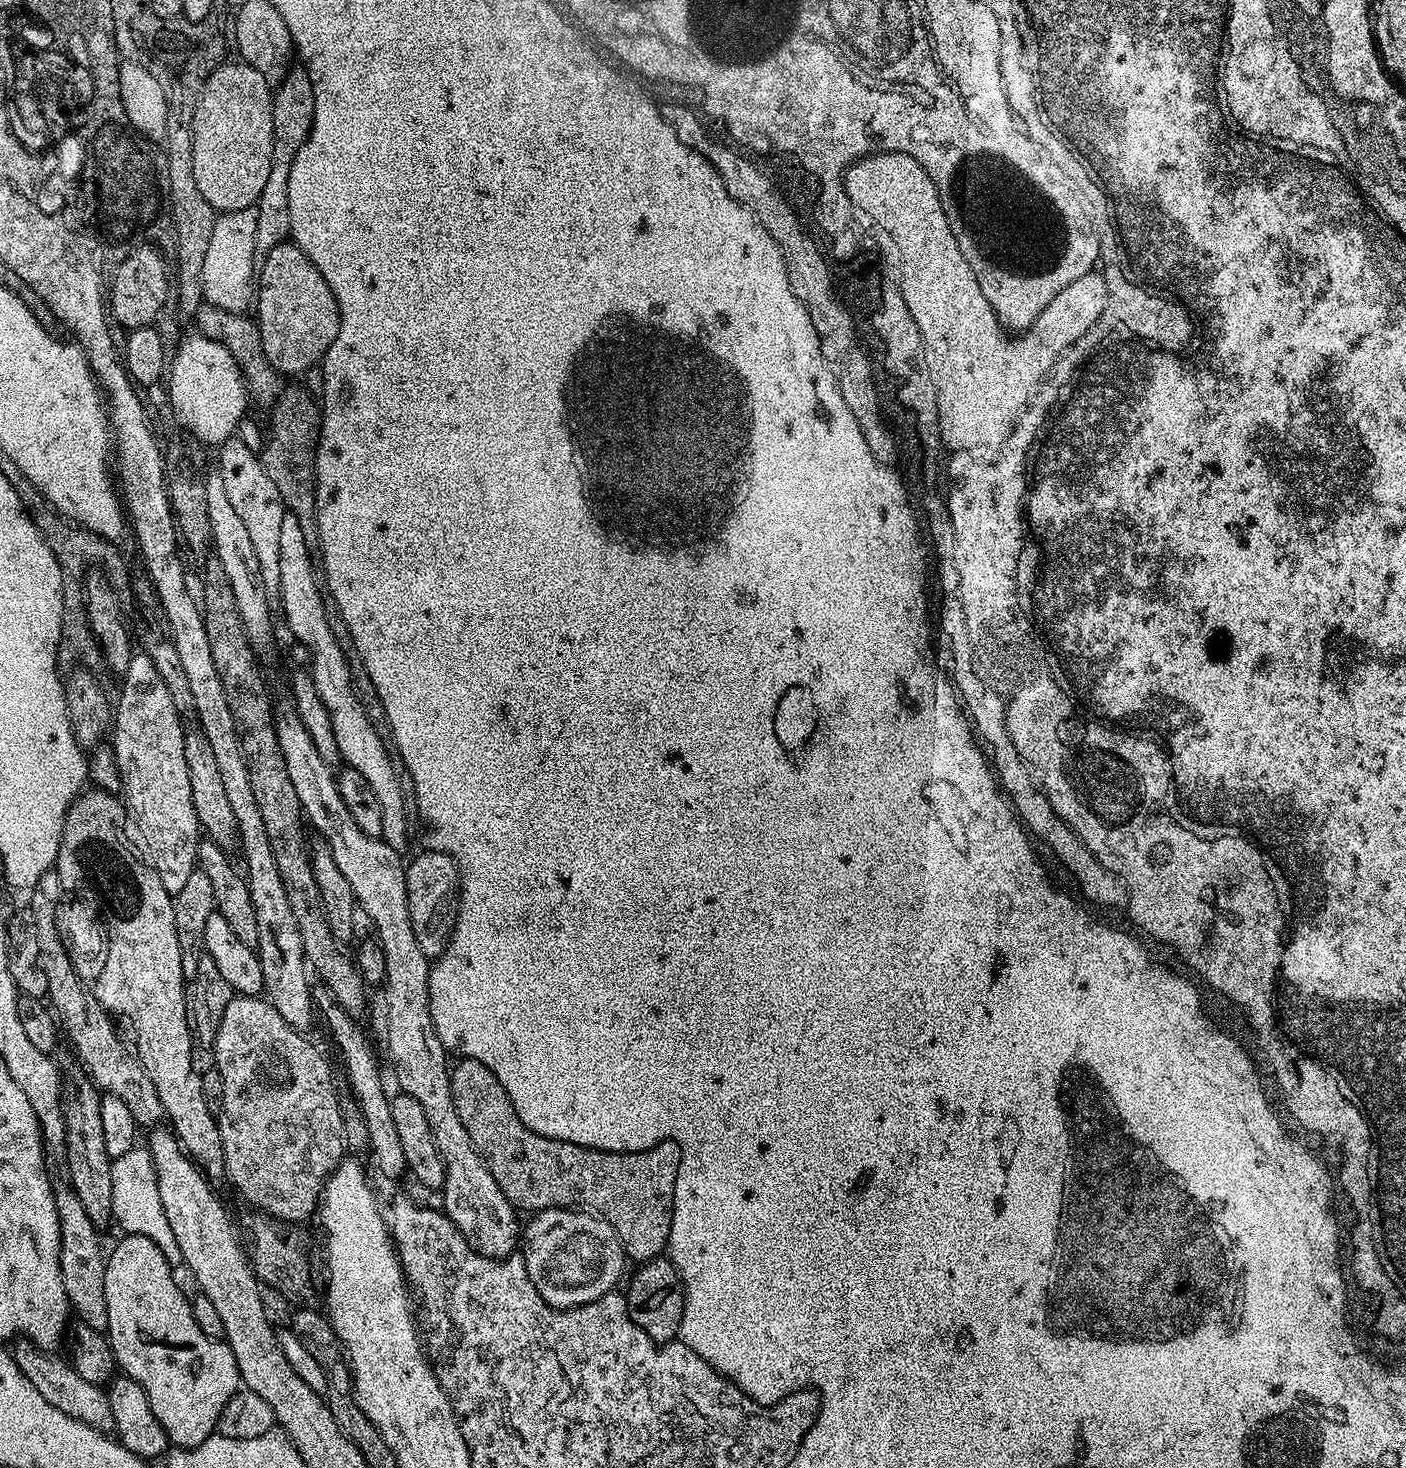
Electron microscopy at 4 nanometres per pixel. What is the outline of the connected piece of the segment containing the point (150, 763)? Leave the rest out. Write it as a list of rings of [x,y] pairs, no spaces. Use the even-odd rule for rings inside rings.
[[[133,655],[130,666],[122,674],[124,689],[120,701],[114,704],[114,727],[110,732],[110,747],[116,755],[118,770],[121,772],[122,803],[126,813],[128,837],[136,845],[137,852],[158,874],[162,886],[176,897],[178,890],[190,874],[197,871],[198,853],[202,829],[198,814],[194,814],[194,798],[190,798],[190,770],[186,770],[186,746],[184,745],[185,725],[180,725],[182,714],[162,682],[162,674],[149,656]]]

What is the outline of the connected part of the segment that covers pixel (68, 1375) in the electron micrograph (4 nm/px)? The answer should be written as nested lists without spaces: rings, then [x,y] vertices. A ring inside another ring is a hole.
[[[23,1338],[13,1343],[12,1355],[18,1368],[26,1374],[26,1378],[30,1379],[38,1394],[50,1405],[58,1407],[77,1420],[99,1422],[98,1420],[109,1419],[108,1396],[105,1389],[83,1380],[65,1357],[62,1359],[56,1356],[57,1353],[41,1349],[32,1341]]]

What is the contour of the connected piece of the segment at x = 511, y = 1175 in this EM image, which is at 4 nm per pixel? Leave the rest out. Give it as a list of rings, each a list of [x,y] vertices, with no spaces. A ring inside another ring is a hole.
[[[461,1059],[459,1061],[460,1065],[453,1067],[451,1069],[450,1075],[452,1078],[452,1081],[450,1082],[450,1090],[452,1091],[452,1097],[454,1098],[454,1110],[458,1110],[458,1118],[462,1118],[462,1126],[466,1126],[466,1134],[470,1134],[470,1142],[474,1142],[474,1146],[478,1150],[478,1154],[482,1154],[482,1158],[486,1162],[486,1166],[490,1170],[490,1174],[494,1174],[494,1182],[498,1182],[498,1186],[502,1190],[502,1194],[506,1194],[506,1198],[508,1201],[512,1204],[512,1207],[517,1210],[523,1210],[523,1208],[529,1208],[529,1213],[535,1214],[537,1212],[542,1211],[543,1208],[572,1208],[575,1206],[577,1209],[580,1210],[587,1210],[597,1216],[600,1217],[601,1220],[605,1220],[607,1224],[611,1226],[611,1228],[614,1229],[614,1231],[618,1234],[618,1238],[620,1239],[620,1244],[622,1247],[624,1247],[624,1255],[627,1257],[629,1261],[632,1260],[650,1260],[646,1262],[652,1262],[656,1259],[655,1256],[659,1254],[660,1251],[667,1249],[670,1244],[670,1222],[672,1221],[672,1207],[674,1206],[674,1181],[673,1177],[678,1176],[678,1166],[679,1166],[679,1150],[677,1148],[672,1148],[671,1145],[665,1145],[664,1148],[657,1149],[656,1152],[651,1150],[642,1150],[641,1152],[603,1152],[602,1150],[594,1150],[593,1148],[587,1148],[586,1146],[574,1146],[574,1142],[562,1142],[561,1140],[555,1140],[554,1138],[546,1138],[542,1134],[534,1134],[534,1130],[530,1130],[525,1124],[522,1122],[522,1118],[518,1118],[518,1114],[514,1114],[514,1106],[510,1102],[510,1098],[506,1094],[506,1090],[502,1090],[502,1082],[498,1082],[498,1078],[494,1078],[494,1074],[488,1069],[486,1066],[482,1066],[482,1062],[480,1060],[465,1060]],[[608,1176],[620,1176],[620,1178],[624,1178],[624,1182],[626,1184],[630,1184],[630,1186],[640,1186],[640,1190],[644,1190],[646,1192],[646,1200],[630,1200],[630,1228],[624,1224],[624,1220],[612,1220],[614,1216],[608,1216]]]

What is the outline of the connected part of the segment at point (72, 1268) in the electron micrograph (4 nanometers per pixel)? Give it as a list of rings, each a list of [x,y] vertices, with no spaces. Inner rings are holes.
[[[71,1186],[57,1187],[56,1209],[60,1219],[60,1265],[62,1266],[62,1286],[68,1295],[68,1303],[71,1311],[80,1318],[79,1323],[92,1328],[98,1333],[103,1333],[108,1327],[108,1315],[106,1314],[106,1298],[104,1297],[104,1265],[106,1263],[105,1249],[100,1249],[100,1244],[92,1240],[94,1229],[90,1218],[86,1218],[86,1210],[82,1210],[82,1202],[78,1202],[78,1194],[74,1194]]]

